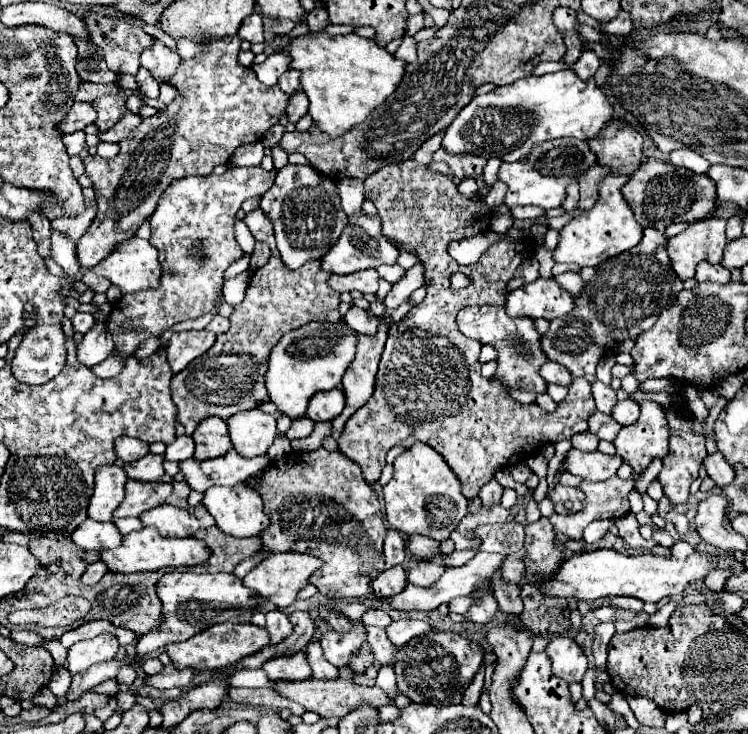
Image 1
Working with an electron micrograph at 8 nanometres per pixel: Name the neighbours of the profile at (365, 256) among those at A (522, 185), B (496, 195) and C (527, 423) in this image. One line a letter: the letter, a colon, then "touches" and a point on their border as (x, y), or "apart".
A: apart
B: apart
C: touches (385, 235)

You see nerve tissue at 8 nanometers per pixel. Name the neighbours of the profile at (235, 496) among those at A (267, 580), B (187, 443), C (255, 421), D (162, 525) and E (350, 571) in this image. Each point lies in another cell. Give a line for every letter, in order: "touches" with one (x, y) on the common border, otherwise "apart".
A: apart
B: apart
C: apart
D: touches (208, 512)
E: touches (264, 512)

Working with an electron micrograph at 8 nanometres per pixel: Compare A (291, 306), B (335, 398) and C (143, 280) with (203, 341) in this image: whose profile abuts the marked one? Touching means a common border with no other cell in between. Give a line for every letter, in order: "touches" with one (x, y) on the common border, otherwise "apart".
A: touches (197, 357)
B: apart
C: apart

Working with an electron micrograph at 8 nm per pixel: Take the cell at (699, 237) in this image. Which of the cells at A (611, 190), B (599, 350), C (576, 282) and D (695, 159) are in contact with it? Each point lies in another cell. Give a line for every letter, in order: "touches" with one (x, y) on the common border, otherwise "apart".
A: apart
B: touches (671, 262)
C: apart
D: apart

